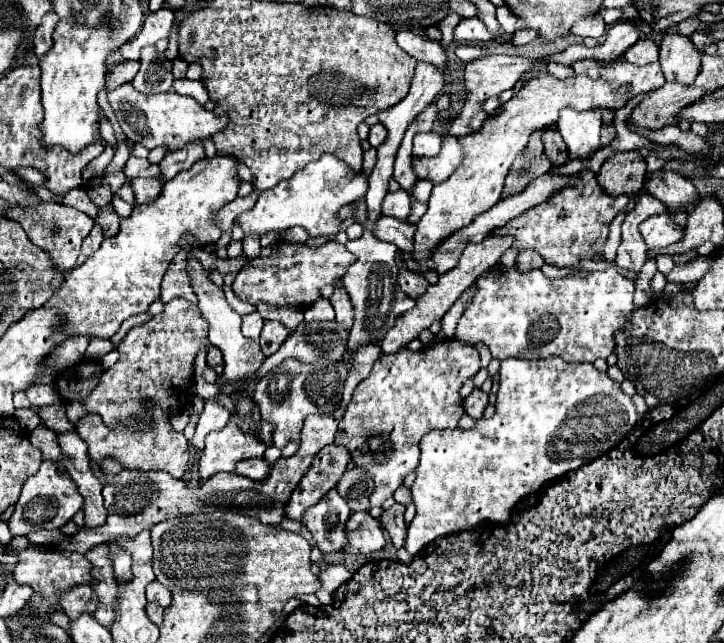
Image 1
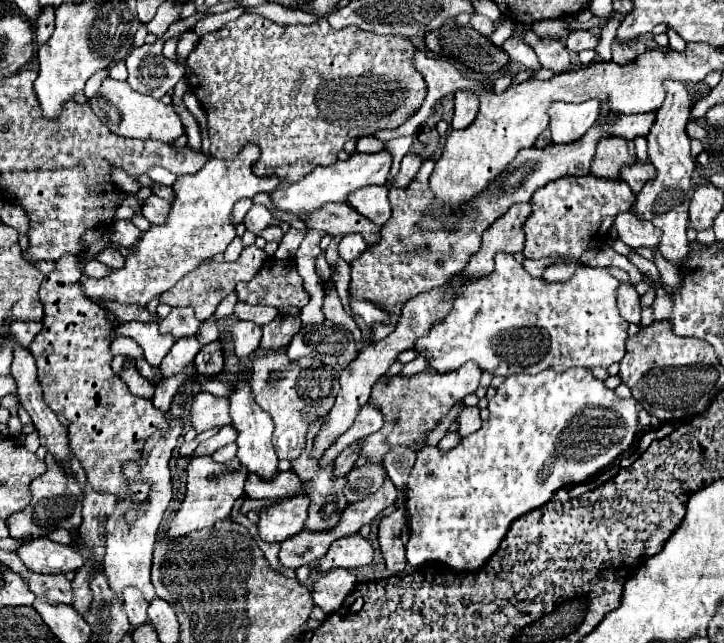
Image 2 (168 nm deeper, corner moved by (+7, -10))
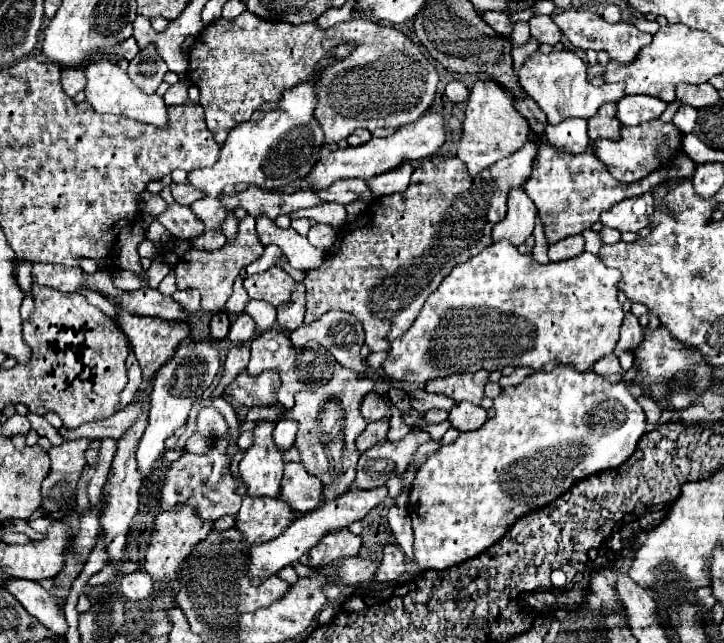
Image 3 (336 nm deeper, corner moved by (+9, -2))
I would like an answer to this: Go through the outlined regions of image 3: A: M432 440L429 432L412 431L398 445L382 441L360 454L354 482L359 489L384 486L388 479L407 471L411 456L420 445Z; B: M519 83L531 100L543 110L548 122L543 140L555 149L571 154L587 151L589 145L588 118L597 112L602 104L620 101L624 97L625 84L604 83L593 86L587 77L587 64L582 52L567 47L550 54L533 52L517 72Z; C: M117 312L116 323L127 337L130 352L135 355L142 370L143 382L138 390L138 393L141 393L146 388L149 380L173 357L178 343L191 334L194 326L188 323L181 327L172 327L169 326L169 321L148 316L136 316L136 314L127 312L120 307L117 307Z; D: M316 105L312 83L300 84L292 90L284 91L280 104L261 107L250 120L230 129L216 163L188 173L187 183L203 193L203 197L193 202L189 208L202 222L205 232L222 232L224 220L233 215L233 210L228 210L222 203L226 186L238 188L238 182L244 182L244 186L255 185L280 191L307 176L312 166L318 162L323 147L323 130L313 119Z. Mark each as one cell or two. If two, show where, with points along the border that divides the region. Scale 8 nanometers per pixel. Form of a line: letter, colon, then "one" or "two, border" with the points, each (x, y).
A: one
B: two, border (586, 119), (583, 117), (568, 117), (559, 123), (549, 125)
C: one
D: one

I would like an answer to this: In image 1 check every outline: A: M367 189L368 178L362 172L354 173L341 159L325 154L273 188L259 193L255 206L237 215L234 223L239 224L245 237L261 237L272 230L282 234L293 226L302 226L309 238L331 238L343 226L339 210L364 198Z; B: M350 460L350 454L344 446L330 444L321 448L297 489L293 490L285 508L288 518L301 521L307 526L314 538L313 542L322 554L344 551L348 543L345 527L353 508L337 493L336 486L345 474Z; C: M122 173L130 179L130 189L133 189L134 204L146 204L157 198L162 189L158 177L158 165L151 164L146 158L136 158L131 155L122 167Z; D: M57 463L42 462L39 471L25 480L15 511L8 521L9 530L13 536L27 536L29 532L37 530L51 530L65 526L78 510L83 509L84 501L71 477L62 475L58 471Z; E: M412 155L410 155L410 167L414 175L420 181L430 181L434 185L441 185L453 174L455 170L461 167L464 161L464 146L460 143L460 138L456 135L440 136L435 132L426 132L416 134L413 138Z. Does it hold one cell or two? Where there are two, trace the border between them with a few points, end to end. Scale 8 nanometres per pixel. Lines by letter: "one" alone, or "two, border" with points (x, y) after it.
A: one
B: two, border (335, 489), (331, 488), (316, 503), (310, 506), (301, 515), (300, 520)
C: two, border (157, 178), (136, 176), (130, 179)
D: one
E: two, border (442, 137), (437, 153), (429, 156), (412, 155)

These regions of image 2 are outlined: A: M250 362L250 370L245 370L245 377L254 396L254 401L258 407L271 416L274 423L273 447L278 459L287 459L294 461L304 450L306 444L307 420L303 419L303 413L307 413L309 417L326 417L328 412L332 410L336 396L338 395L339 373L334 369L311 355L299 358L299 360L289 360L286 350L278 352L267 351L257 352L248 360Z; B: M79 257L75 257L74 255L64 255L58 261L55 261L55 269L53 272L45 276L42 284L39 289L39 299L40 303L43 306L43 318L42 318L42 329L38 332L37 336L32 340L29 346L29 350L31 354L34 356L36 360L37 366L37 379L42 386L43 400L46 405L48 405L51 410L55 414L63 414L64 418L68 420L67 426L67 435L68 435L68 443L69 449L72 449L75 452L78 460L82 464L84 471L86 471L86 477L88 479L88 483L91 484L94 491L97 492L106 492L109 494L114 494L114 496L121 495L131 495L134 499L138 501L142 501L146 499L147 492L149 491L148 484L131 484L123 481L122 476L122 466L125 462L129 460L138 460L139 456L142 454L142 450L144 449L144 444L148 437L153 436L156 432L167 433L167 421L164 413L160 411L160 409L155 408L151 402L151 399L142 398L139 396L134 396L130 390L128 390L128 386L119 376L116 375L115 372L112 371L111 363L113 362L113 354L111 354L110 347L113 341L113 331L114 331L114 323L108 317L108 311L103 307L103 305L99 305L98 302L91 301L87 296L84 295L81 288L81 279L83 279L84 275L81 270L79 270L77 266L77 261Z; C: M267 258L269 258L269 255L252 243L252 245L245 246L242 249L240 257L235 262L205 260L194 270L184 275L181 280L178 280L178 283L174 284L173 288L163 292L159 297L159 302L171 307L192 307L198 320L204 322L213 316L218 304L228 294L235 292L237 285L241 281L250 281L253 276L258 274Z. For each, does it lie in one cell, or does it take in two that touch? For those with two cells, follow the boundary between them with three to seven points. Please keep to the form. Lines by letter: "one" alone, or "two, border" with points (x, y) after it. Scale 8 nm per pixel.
A: one
B: one
C: one

